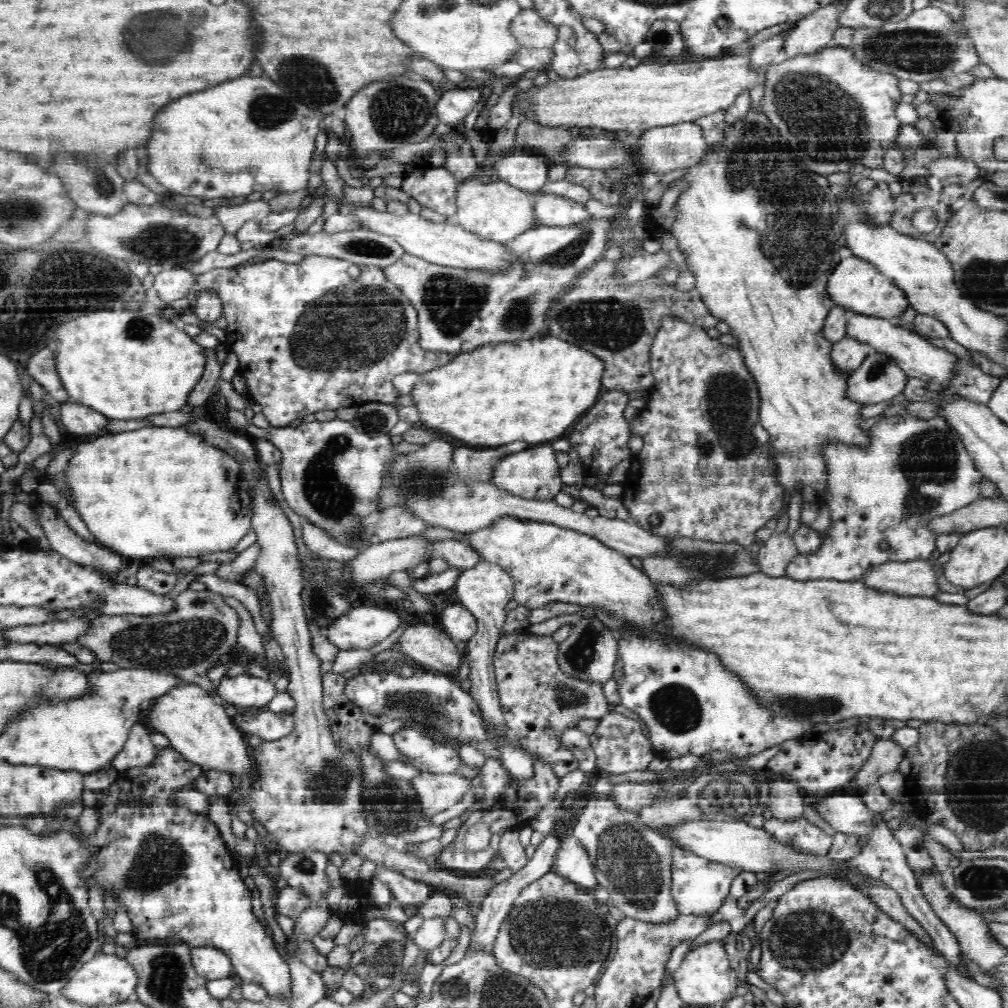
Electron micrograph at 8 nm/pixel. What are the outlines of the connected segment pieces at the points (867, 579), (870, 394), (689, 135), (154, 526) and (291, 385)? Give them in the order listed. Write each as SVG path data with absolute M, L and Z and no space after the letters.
M890 560L871 565L859 578L863 586L902 596L934 597L940 588L936 583L938 572L930 560L908 562Z
M880 352L870 353L859 367L848 375L846 398L850 399L850 402L862 403L863 405L889 401L897 394L902 393L908 376L898 366L898 363L894 362L894 359Z
M682 122L670 126L658 126L645 130L637 140L637 164L639 168L665 174L672 170L690 168L699 161L708 144L702 127L693 122Z
M150 425L149 427L138 428L138 430L130 430L130 432L120 432L120 434L112 434L112 436L102 436L96 438L94 442L82 442L76 446L76 454L70 460L70 470L66 472L66 484L68 484L68 492L72 496L72 500L76 500L76 510L82 516L82 520L86 523L88 529L95 536L96 542L102 546L108 546L115 553L124 554L124 557L132 562L146 562L161 557L173 556L183 557L192 556L198 558L209 552L228 551L248 532L253 530L251 522L254 514L254 505L251 502L252 488L245 480L245 474L241 464L230 455L216 448L208 441L204 435L189 432L186 427L162 427Z
M306 253L304 259L297 264L285 264L271 259L270 264L268 264L268 268L266 268L266 270L264 270L262 266L258 266L258 268L256 268L256 266L254 266L254 268L246 268L246 266L244 266L244 268L240 268L240 270L238 270L238 274L234 274L234 268L220 268L220 270L216 268L216 270L210 270L205 274L200 274L200 276L197 276L197 280L195 281L195 283L198 284L198 286L200 286L202 290L204 290L204 288L210 288L210 286L214 286L214 288L218 290L217 295L219 296L223 306L223 316L227 320L227 327L225 329L226 348L228 352L234 352L234 354L236 354L236 356L238 357L239 367L237 369L237 374L239 374L240 376L244 376L244 378L246 378L247 384L249 386L250 400L253 404L253 408L258 408L263 412L264 416L266 417L266 420L268 420L268 422L270 423L270 426L277 425L277 427L280 428L280 426L288 426L291 423L295 422L297 419L301 420L303 416L306 416L306 414L314 414L319 410L335 411L338 408L352 408L352 406L360 406L361 404L364 404L366 402L382 402L382 404L388 404L398 409L399 407L398 405L396 405L396 400L398 400L398 396L400 396L400 393L396 391L396 388L392 383L392 380L396 378L397 374L402 374L403 372L424 373L428 369L438 368L439 365L447 364L448 361L454 360L454 357L458 355L458 354L447 354L447 352L424 351L422 350L422 348L419 347L419 331L418 324L416 324L417 309L414 308L413 305L410 304L410 301L403 296L401 289L398 288L397 285L395 285L393 282L390 282L387 274L385 273L385 269L373 265L352 267L349 262L344 262L336 257L318 256L317 253Z

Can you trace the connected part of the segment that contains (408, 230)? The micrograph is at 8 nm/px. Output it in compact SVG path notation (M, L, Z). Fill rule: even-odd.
M358 208L352 212L364 226L368 226L368 230L394 239L400 247L405 249L406 253L422 258L431 264L473 269L486 273L487 270L489 272L501 270L502 272L506 268L506 262L514 260L514 257L507 254L504 244L484 240L479 235L462 229L460 226L452 226L452 220L447 224L436 224L436 222L418 218L416 214L410 214L410 212L403 216L396 216L396 214L389 214L387 210L378 212L374 208Z

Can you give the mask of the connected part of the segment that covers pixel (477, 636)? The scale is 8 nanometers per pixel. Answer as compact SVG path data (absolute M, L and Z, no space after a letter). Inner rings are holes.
M482 561L480 564L472 566L461 572L457 578L456 594L462 603L472 614L475 621L475 631L472 633L466 646L466 661L469 662L469 694L478 702L485 716L485 724L491 724L491 733L497 742L501 742L501 752L503 752L503 768L512 773L514 777L530 777L534 761L530 759L530 754L524 747L517 743L517 739L512 735L505 717L503 709L500 707L498 684L495 680L495 668L493 667L493 656L497 647L498 639L501 637L502 626L506 622L506 604L514 600L514 580L506 569L497 564Z

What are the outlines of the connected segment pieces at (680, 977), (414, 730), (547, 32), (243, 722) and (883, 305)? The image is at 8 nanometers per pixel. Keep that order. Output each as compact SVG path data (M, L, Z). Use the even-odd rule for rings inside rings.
M722 941L692 947L678 970L673 973L674 988L683 1002L687 1006L712 1006L714 1002L728 1000L732 996L732 990L738 986L738 977L730 966L730 959Z
M417 725L394 732L392 739L394 739L395 746L400 755L422 773L458 774L467 779L480 775L481 768L465 766L465 763L462 762L462 758L459 756L459 749L455 748L454 744L443 744L442 740L435 740L432 736L429 736L429 733L422 732L422 728L419 728Z
M534 9L520 10L510 24L510 33L522 47L552 49L558 40L558 27L544 20Z
M260 711L256 715L242 713L232 720L240 732L262 738L263 741L278 741L295 728L292 716L271 711Z
M856 256L844 258L835 266L826 282L826 292L834 304L844 307L849 312L893 321L904 314L909 306L904 291L898 288L894 281L883 276L874 267L874 264L867 263L866 260L859 259Z

